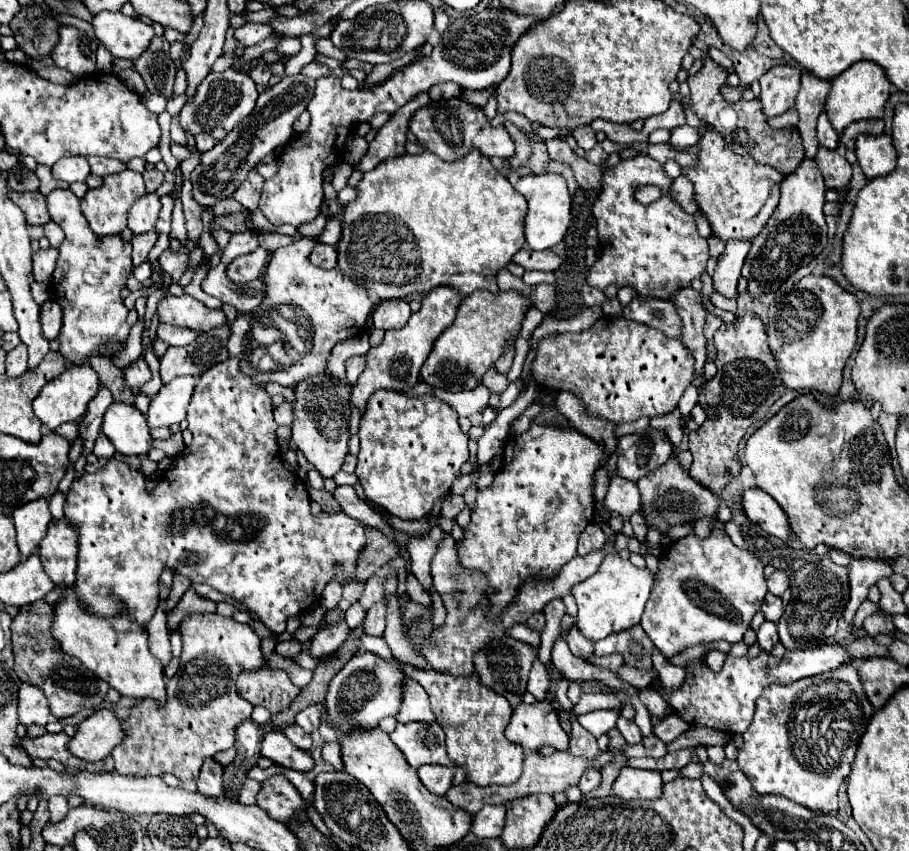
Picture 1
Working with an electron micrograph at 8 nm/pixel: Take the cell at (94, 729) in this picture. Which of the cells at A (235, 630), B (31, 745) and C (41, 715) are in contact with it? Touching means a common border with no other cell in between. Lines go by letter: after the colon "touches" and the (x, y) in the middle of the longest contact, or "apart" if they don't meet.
A: touches (121, 740)
B: touches (79, 758)
C: apart

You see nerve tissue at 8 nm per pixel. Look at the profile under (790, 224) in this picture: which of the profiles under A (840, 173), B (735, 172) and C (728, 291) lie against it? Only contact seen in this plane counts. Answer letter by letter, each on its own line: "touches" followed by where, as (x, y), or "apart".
A: touches (820, 172)
B: touches (773, 210)
C: touches (745, 258)

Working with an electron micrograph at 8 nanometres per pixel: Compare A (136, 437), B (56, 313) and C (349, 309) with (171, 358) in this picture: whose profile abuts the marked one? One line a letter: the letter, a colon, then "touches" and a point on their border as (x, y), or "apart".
A: apart
B: apart
C: touches (228, 339)

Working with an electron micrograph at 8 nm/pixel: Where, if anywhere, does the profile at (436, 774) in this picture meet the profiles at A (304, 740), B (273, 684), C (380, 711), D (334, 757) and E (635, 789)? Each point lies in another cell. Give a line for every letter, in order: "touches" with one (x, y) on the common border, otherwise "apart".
A: apart
B: apart
C: apart
D: apart
E: apart

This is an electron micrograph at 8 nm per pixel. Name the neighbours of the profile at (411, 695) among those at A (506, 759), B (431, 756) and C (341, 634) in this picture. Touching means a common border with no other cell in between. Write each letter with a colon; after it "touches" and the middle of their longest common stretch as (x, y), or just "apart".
A: touches (426, 693)
B: touches (415, 721)
C: apart

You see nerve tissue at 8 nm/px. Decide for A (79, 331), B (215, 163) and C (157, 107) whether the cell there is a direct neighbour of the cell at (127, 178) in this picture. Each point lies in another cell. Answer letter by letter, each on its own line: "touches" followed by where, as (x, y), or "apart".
A: touches (90, 226)
B: apart
C: apart

